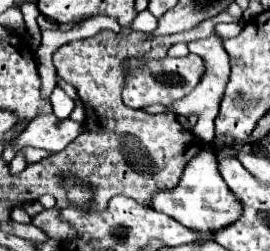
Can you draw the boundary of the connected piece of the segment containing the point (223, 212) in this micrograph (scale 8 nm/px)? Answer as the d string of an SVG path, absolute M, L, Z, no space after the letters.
M203 149L197 159L189 161L189 167L185 167L185 173L181 177L181 183L171 191L161 191L155 195L153 207L173 219L177 219L187 229L193 229L197 233L213 233L221 231L223 227L229 227L235 223L243 213L243 203L233 195L233 191L223 183L223 177L217 169L217 159L211 149Z

